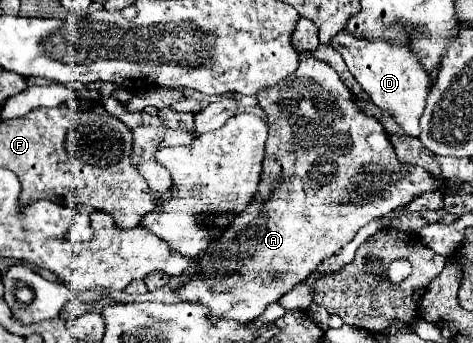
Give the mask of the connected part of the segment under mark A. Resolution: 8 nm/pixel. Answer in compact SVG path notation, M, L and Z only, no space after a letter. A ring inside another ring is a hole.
M301 51L299 59L299 69L289 79L283 79L273 91L257 95L259 105L267 113L269 137L255 199L233 219L221 237L209 243L195 273L189 275L187 283L177 291L185 301L197 301L209 307L213 317L237 319L243 323L255 321L263 315L267 305L305 281L325 255L337 253L355 231L397 207L405 207L409 199L439 189L437 181L425 169L405 165L397 159L383 125L355 105L353 93L333 67L313 59L307 51ZM279 269L287 273L281 275L283 279L273 279L273 271Z

